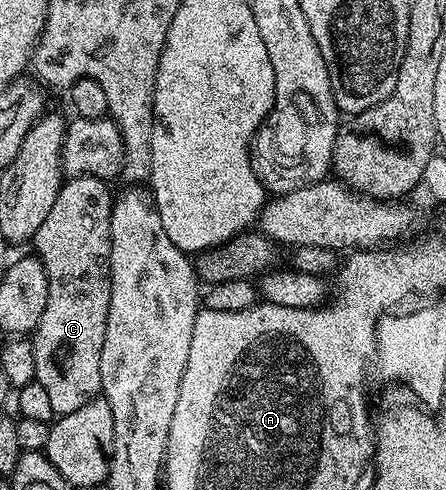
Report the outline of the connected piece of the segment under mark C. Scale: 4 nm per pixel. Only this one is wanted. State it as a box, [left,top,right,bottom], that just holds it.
[31,176,114,416]

